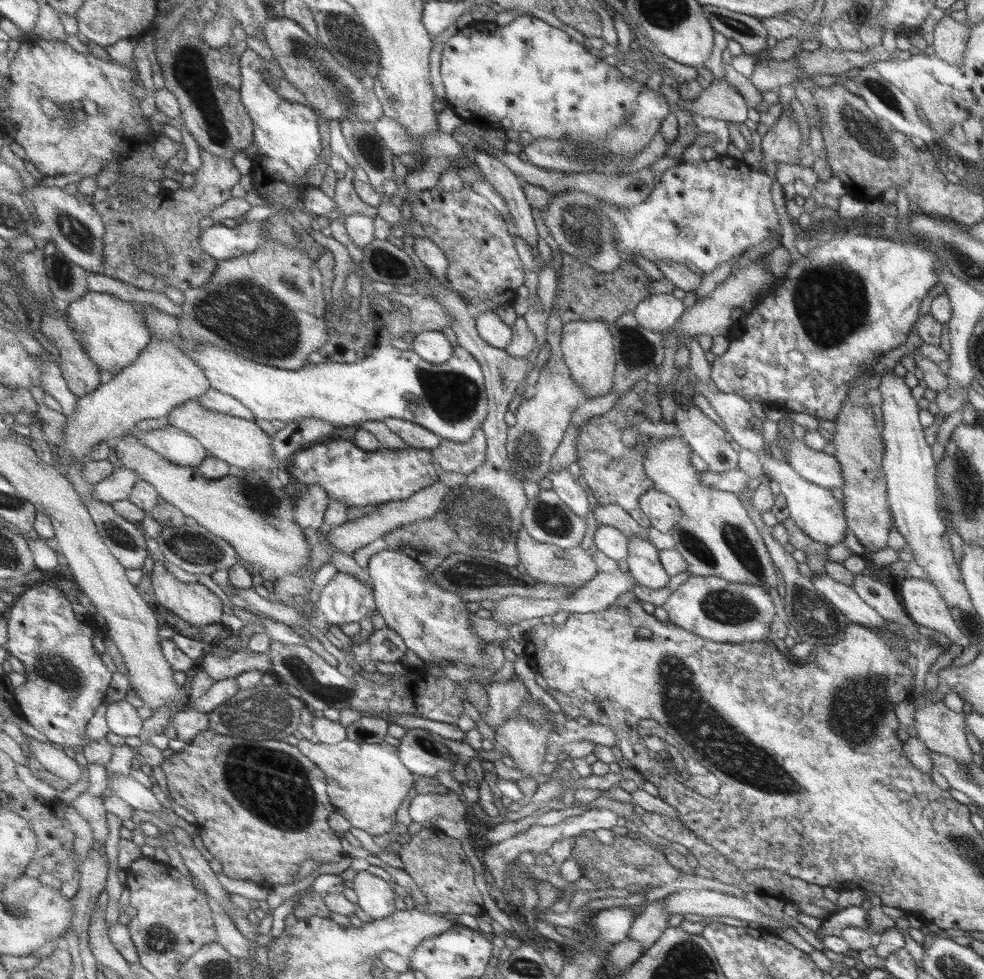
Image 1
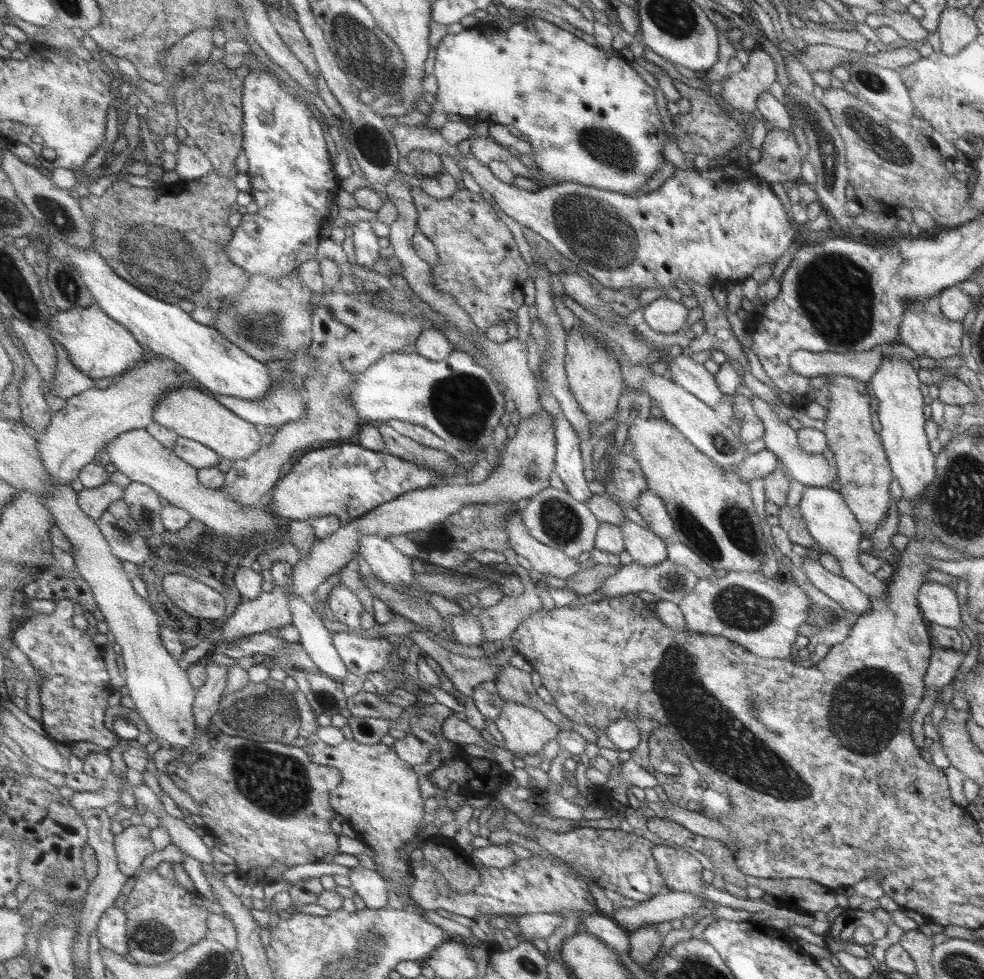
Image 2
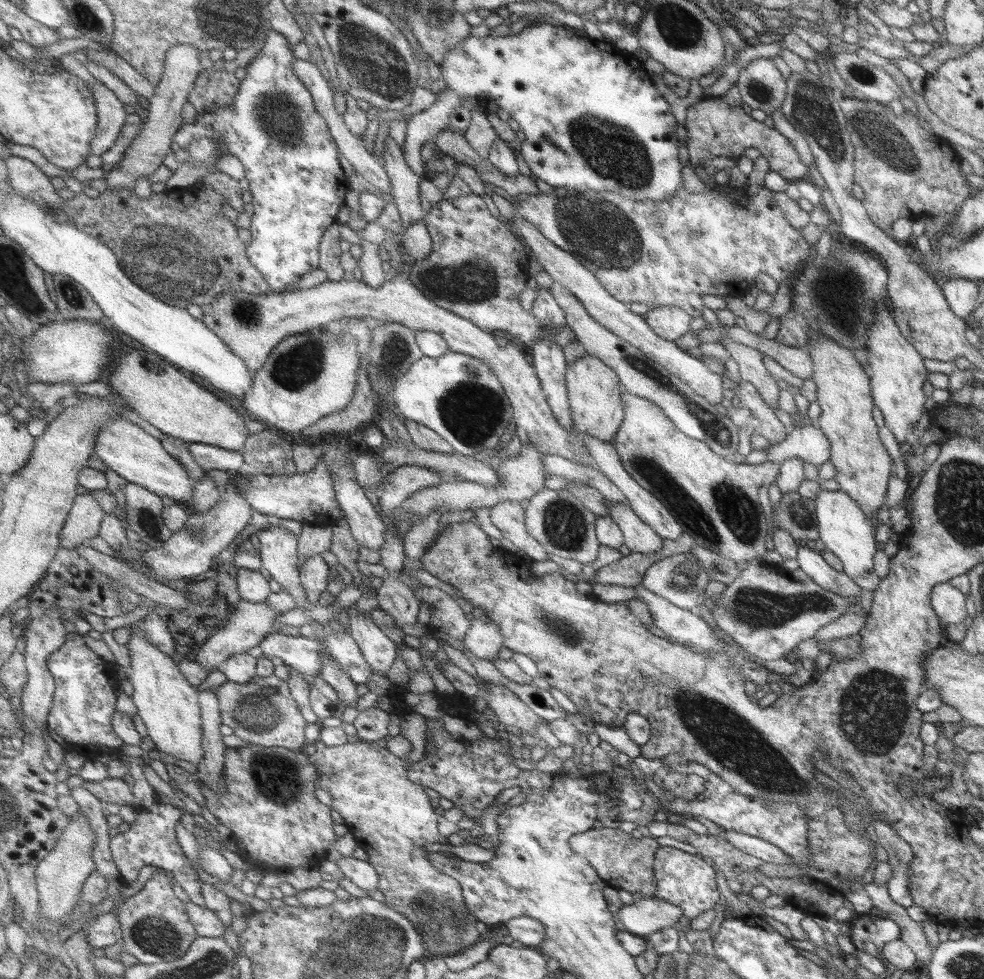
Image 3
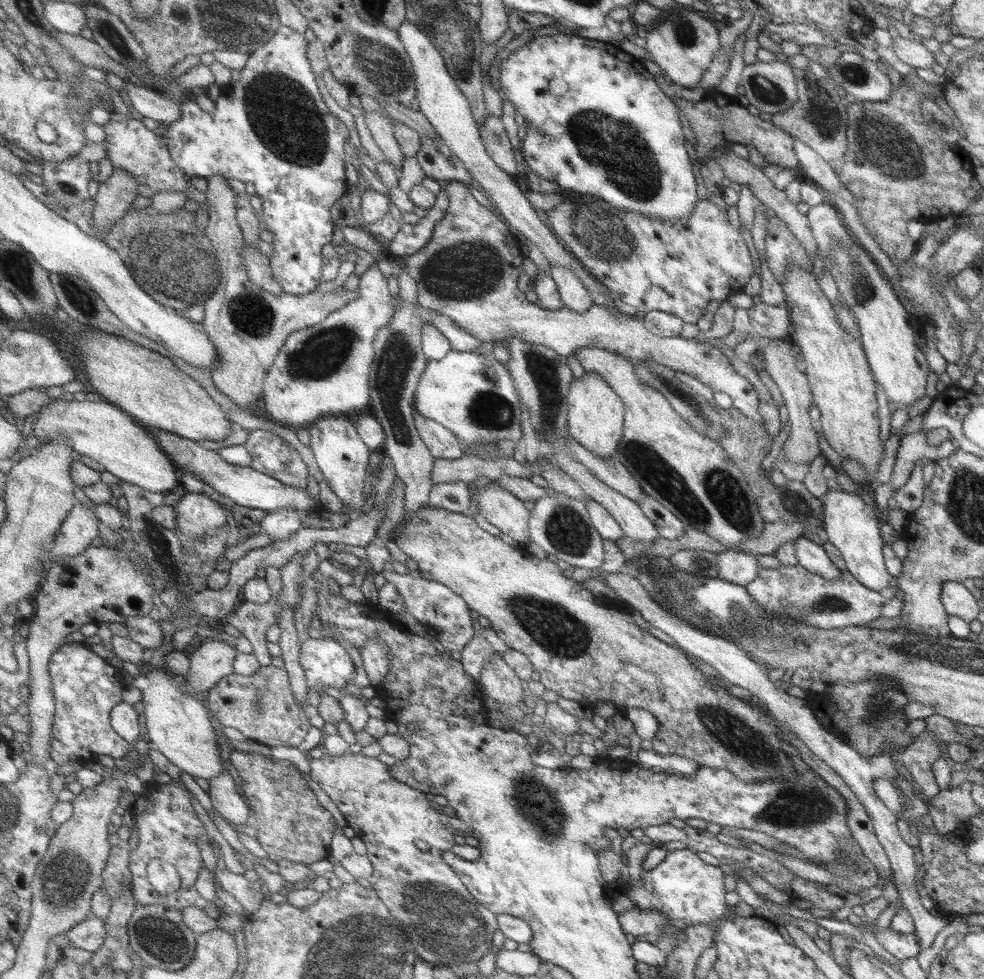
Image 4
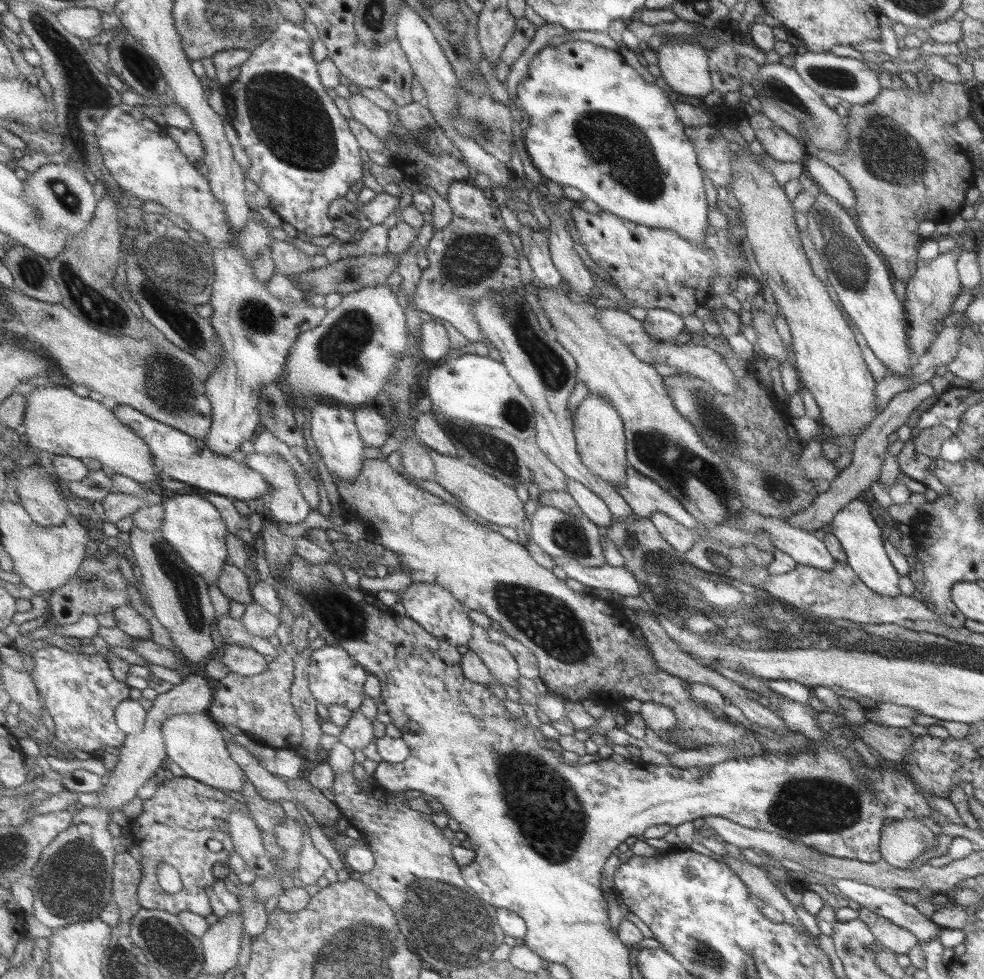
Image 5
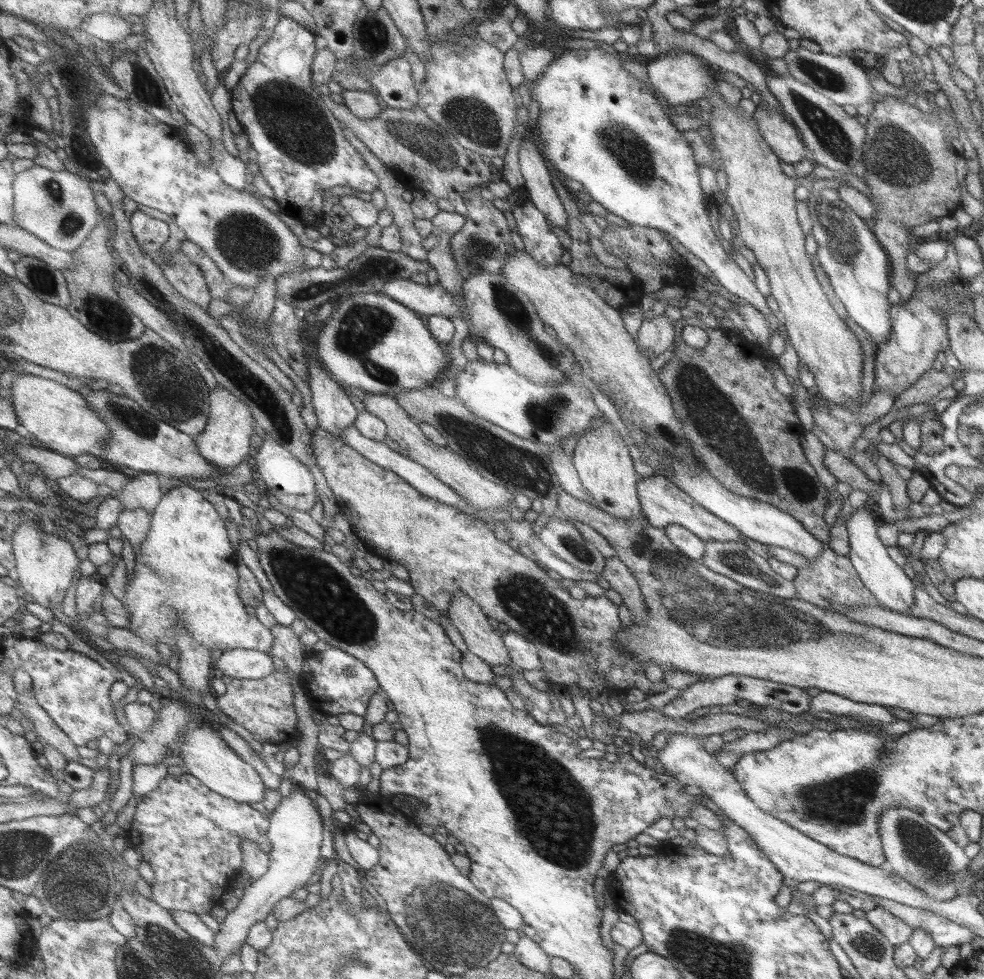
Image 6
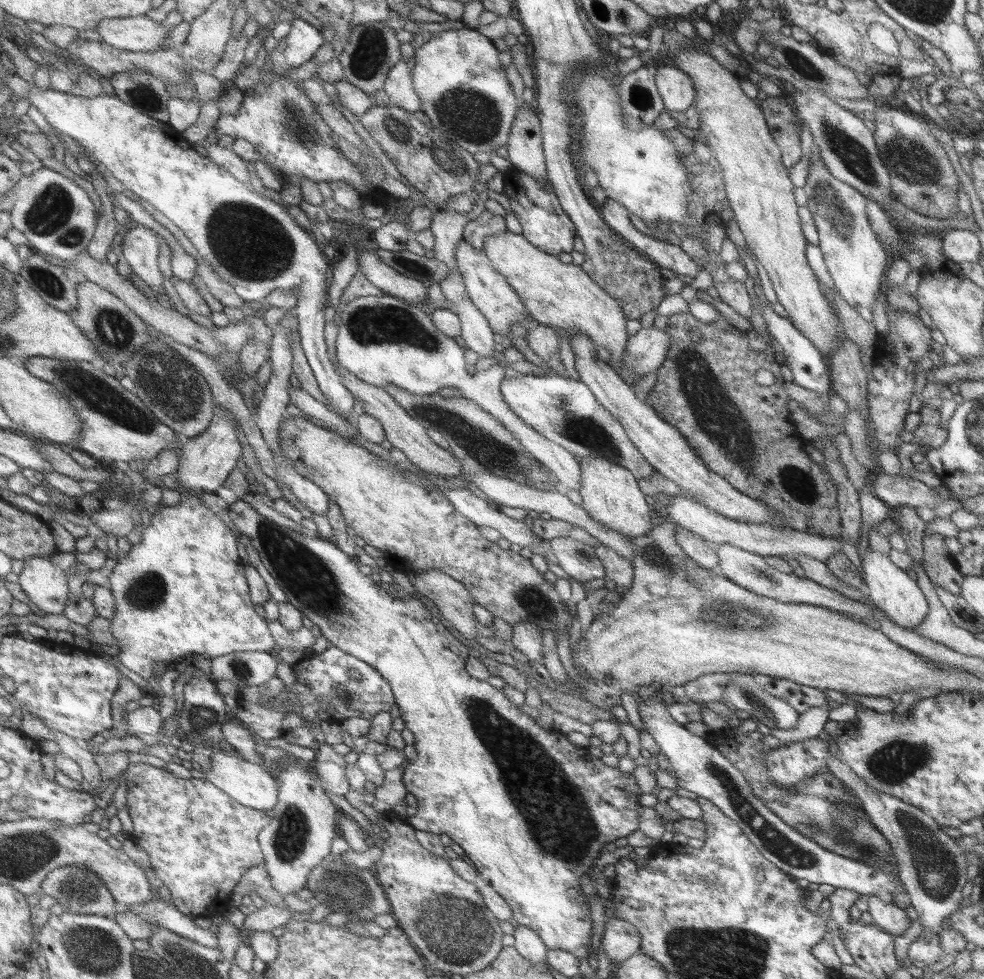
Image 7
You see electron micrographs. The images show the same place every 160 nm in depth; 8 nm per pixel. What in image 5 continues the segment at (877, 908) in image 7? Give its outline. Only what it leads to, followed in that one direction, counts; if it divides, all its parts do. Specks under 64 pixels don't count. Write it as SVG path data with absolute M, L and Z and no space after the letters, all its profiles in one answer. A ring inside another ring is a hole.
M861 907L858 919L871 931L873 938L885 950L895 954L906 954L913 946L919 944L918 940L907 929L889 922L886 918Z

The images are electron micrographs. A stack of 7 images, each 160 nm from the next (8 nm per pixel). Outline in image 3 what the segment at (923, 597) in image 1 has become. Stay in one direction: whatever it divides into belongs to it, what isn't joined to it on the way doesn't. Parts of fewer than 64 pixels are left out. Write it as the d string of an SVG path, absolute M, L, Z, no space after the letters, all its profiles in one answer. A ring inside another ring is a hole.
M948 582L933 586L929 598L930 607L935 611L941 625L961 623L966 617L966 596Z

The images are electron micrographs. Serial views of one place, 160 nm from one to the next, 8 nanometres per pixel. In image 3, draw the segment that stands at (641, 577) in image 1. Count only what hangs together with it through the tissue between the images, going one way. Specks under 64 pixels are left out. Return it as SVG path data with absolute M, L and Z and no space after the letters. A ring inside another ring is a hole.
M606 501L605 506L607 515L621 531L622 543L631 553L649 554L661 546L662 538L627 505Z

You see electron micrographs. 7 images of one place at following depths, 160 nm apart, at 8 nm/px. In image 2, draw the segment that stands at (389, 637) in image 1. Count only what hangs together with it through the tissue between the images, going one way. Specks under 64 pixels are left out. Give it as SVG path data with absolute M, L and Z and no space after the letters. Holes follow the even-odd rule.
M349 631L334 633L334 645L351 673L361 679L389 664L393 648L384 638L371 638Z

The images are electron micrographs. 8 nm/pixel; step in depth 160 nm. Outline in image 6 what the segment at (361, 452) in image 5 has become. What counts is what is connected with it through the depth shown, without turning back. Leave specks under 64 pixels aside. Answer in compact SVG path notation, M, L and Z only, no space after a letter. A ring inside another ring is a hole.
M311 357L310 390L312 405L317 416L317 428L327 431L334 437L342 438L342 432L353 426L358 414L351 402L351 396L321 362Z

